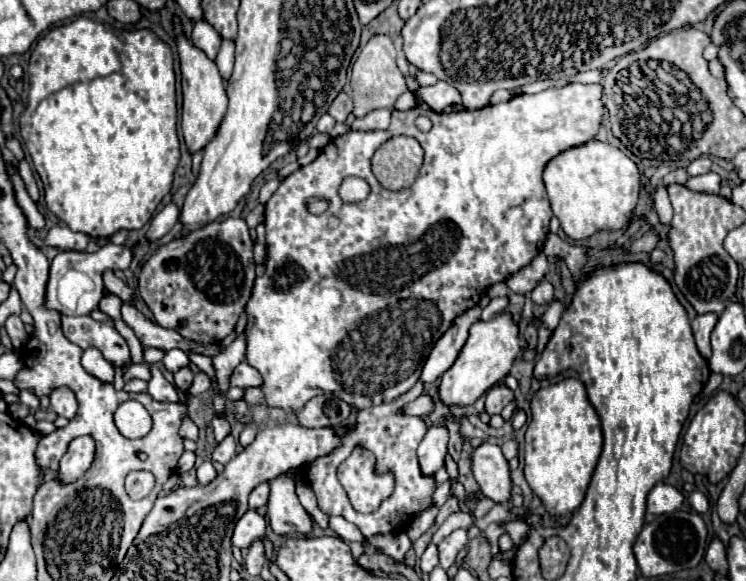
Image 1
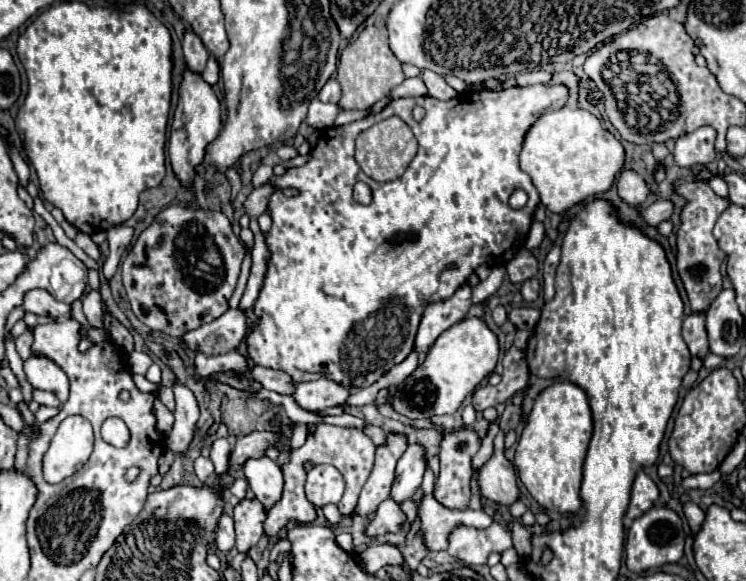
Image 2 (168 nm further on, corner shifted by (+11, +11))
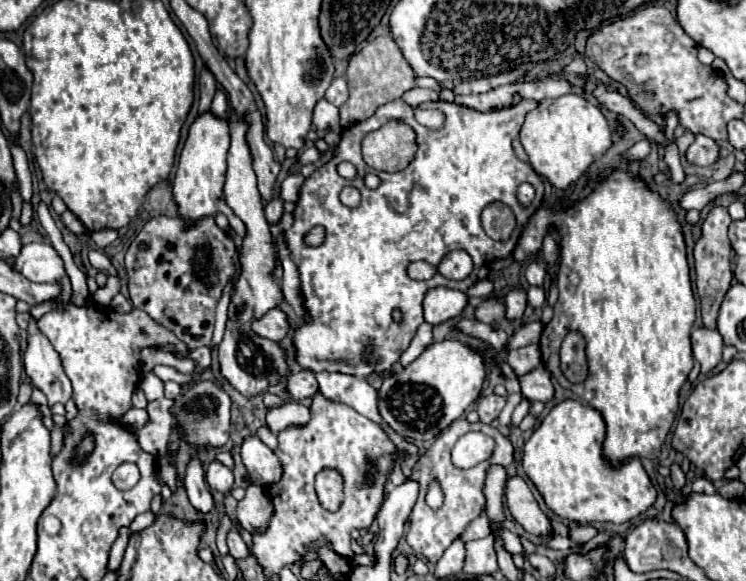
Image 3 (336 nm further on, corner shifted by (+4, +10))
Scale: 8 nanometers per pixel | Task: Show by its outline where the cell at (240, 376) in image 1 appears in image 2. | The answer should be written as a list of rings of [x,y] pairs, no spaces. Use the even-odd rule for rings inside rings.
[[[252,367],[250,369],[250,377],[262,385],[268,391],[276,391],[276,393],[288,393],[292,395],[294,391],[294,383],[290,381],[290,377],[282,371],[274,371],[274,369],[266,369],[266,367]]]

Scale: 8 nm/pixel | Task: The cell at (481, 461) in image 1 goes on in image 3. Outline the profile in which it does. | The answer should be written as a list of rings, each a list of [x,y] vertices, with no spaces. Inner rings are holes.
[[[517,476],[509,478],[507,486],[505,486],[505,494],[507,494],[509,512],[525,528],[525,532],[541,536],[541,538],[551,536],[551,532],[553,532],[551,520],[547,518],[547,514],[543,514],[537,500],[533,498],[529,486],[521,478],[517,478]]]

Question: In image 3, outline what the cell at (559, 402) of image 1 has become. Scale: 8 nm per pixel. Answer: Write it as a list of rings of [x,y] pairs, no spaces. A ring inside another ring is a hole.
[[[565,400],[543,418],[539,428],[525,442],[523,470],[543,496],[547,508],[559,518],[577,524],[597,520],[623,524],[653,506],[657,492],[639,458],[627,458],[619,466],[613,466],[603,456],[603,440],[603,416],[579,400]]]

